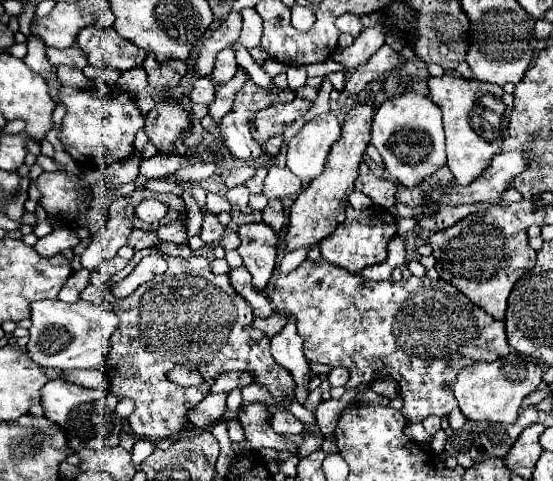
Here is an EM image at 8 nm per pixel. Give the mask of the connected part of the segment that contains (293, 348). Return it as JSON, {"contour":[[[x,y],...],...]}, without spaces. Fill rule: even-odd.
{"contour":[[[287,317],[287,325],[283,331],[275,337],[271,337],[271,355],[273,359],[291,373],[295,381],[295,399],[305,405],[309,397],[309,381],[311,381],[311,369],[309,361],[303,355],[301,339],[295,331],[295,319]]]}

